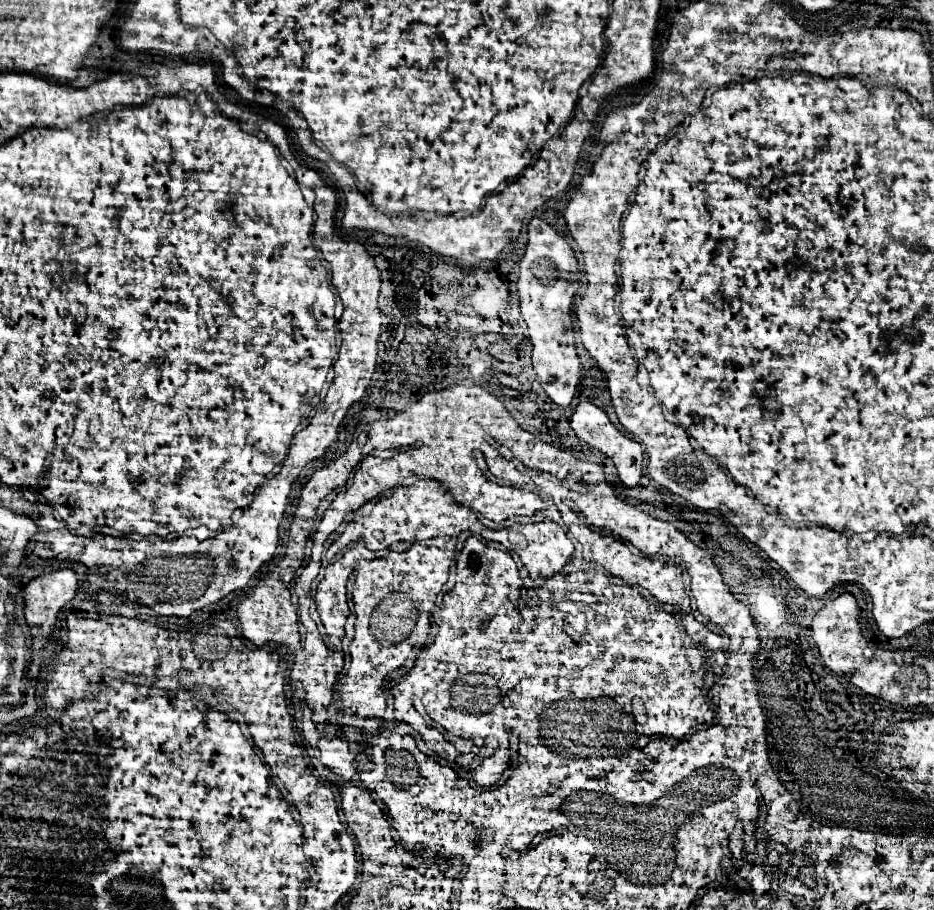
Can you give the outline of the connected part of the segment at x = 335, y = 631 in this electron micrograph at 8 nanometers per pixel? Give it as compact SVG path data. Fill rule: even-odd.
M347 550L338 561L329 563L314 595L316 609L330 642L341 650L344 625L350 615L347 602L347 580L356 566L353 550Z

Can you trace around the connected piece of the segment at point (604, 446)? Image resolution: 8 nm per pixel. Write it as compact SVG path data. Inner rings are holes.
M579 402L579 406L575 408L575 412L573 412L573 416L571 416L571 428L573 428L573 432L579 436L579 440L583 440L585 444L589 444L591 448L597 448L599 452L607 454L607 456L613 460L613 464L617 466L619 478L621 478L621 482L623 482L625 486L629 486L629 488L637 486L637 482L639 482L639 478L641 478L641 470L643 470L643 466L641 466L641 464L643 464L641 444L635 442L635 440L631 440L629 436L621 434L621 432L611 424L611 420L607 418L607 414L605 414L601 408L593 406L591 402Z

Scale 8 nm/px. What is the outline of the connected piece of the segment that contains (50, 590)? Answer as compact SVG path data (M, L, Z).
M71 568L47 572L23 588L25 620L29 626L51 622L57 612L75 598L77 576Z

